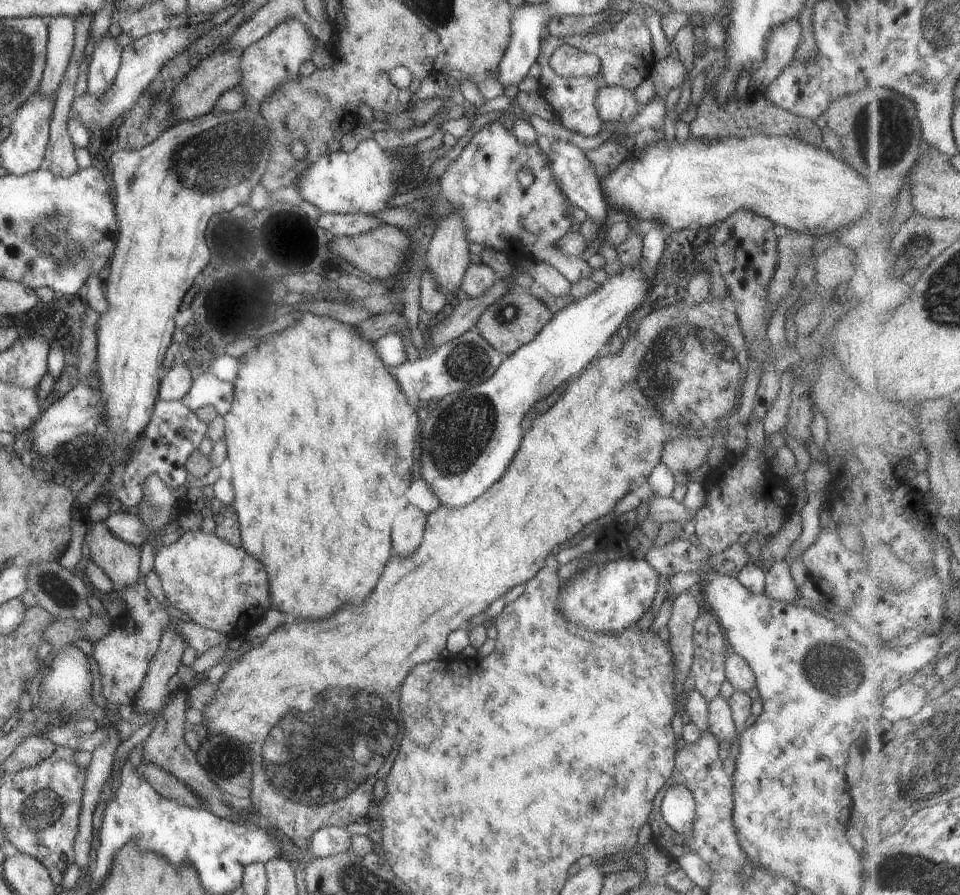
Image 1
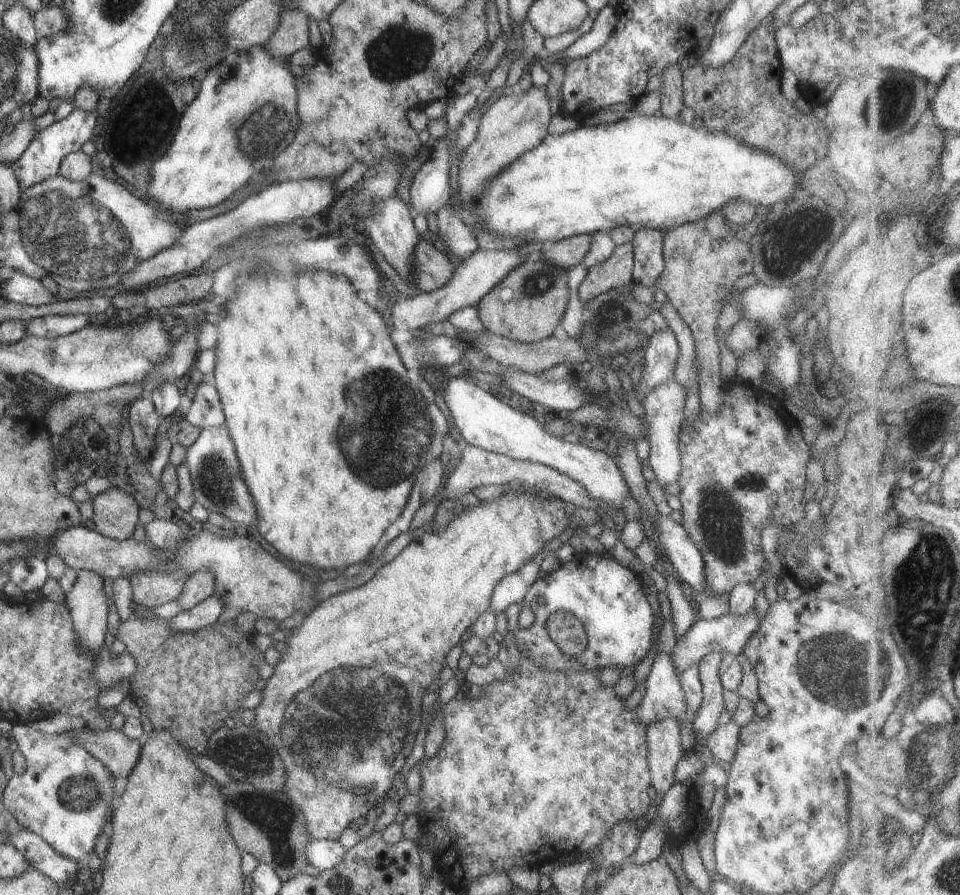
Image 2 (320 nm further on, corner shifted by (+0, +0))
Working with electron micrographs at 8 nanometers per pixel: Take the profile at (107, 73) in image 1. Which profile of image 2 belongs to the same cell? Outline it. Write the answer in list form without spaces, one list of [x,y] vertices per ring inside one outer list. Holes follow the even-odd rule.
[[[96,107],[89,112],[74,108],[65,118],[53,121],[46,128],[36,132],[27,148],[19,155],[19,158],[16,158],[10,164],[11,170],[17,179],[20,192],[32,184],[57,175],[60,160],[66,154],[78,151],[81,145],[91,138],[96,116]]]

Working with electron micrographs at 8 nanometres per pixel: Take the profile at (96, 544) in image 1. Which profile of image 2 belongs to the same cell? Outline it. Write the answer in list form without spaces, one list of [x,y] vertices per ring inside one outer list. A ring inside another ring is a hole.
[[[112,486],[92,498],[94,531],[110,539],[129,539],[139,508],[129,488]]]

